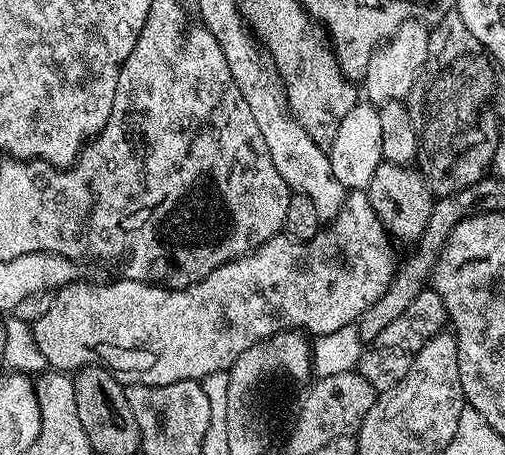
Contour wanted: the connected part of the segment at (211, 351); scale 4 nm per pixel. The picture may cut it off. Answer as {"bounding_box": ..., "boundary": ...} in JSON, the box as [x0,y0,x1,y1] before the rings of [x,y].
{"bounding_box":[31,190,398,386],"boundary":[[[352,190],[345,195],[336,217],[327,221],[321,227],[320,232],[314,234],[314,238],[303,241],[294,240],[287,234],[275,236],[262,246],[255,248],[253,252],[247,252],[242,258],[218,266],[218,270],[206,274],[206,278],[202,278],[202,282],[191,284],[185,288],[161,288],[159,284],[150,284],[147,280],[129,280],[127,278],[112,280],[109,284],[70,283],[53,295],[50,310],[46,310],[46,314],[42,314],[42,318],[31,321],[32,340],[36,343],[41,358],[48,363],[47,367],[65,374],[75,374],[87,364],[100,364],[103,368],[109,368],[111,372],[115,372],[117,380],[125,386],[129,384],[166,386],[170,382],[182,382],[183,380],[202,381],[204,377],[215,372],[227,373],[232,363],[244,350],[250,350],[256,344],[271,340],[273,336],[281,332],[299,330],[309,337],[317,338],[331,334],[347,324],[356,324],[363,312],[368,307],[374,306],[379,299],[382,299],[387,292],[387,288],[391,286],[392,279],[398,269],[398,259],[396,260],[395,254],[392,253],[392,247],[394,247],[393,241],[390,239],[387,230],[382,226],[378,214],[374,214],[374,210],[370,206],[367,191]]]}

